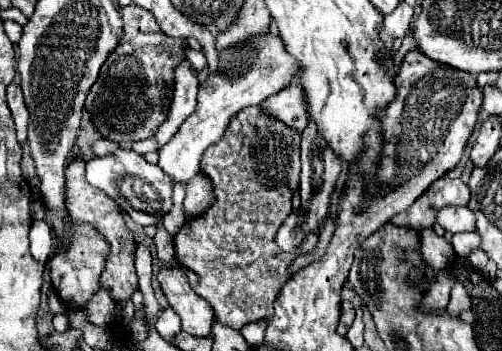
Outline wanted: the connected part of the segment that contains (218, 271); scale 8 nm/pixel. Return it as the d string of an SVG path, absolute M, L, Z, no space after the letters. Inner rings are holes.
M247 107L231 117L231 123L225 135L219 139L219 143L213 143L203 153L201 173L211 179L215 201L203 215L189 219L177 231L177 235L173 237L173 247L175 247L175 259L199 277L199 283L193 285L193 291L209 301L217 323L241 329L251 321L271 317L273 301L281 291L283 283L291 275L289 267L293 259L313 253L319 243L319 235L307 235L307 239L303 241L303 251L299 251L299 255L287 255L285 251L279 251L275 243L275 231L283 225L283 221L291 213L293 191L299 189L299 173L301 173L299 143L301 143L299 131L287 127L285 123L279 123L279 119L271 119L271 115L263 115L261 107ZM259 157L265 163L259 163L257 161Z

